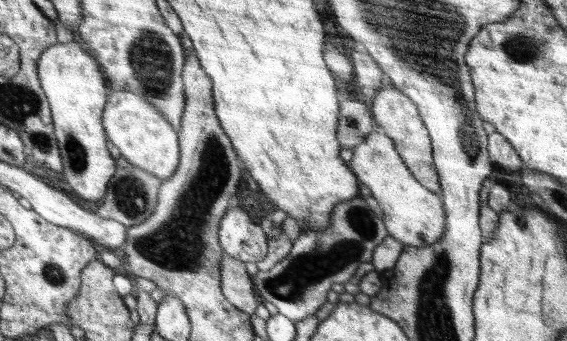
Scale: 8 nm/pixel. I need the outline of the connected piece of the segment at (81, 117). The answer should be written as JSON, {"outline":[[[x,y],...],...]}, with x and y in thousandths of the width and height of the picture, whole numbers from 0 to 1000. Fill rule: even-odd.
{"outline":[[[102,126],[72,173],[72,243],[93,314],[101,402],[113,466],[113,525],[155,592],[183,589],[210,487],[190,440],[192,393],[185,367],[185,323],[198,273],[192,229],[175,176],[150,129]]]}

